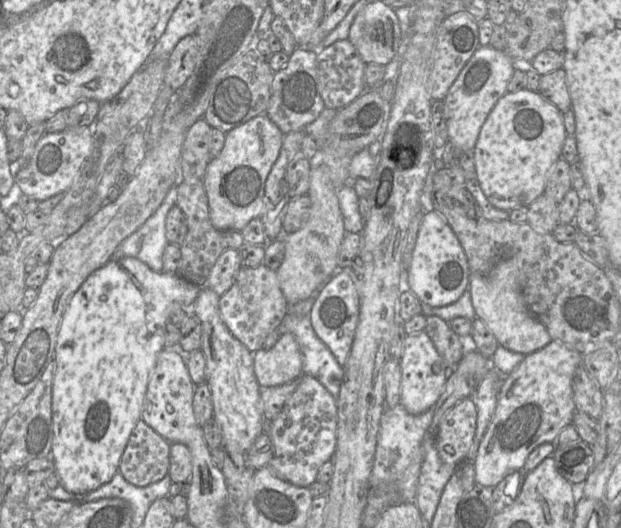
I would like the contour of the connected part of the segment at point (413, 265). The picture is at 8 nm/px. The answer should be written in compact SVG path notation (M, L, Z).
M435 209L425 214L418 231L408 268L408 288L422 303L441 307L449 305L468 288L470 270L466 254L445 218Z

